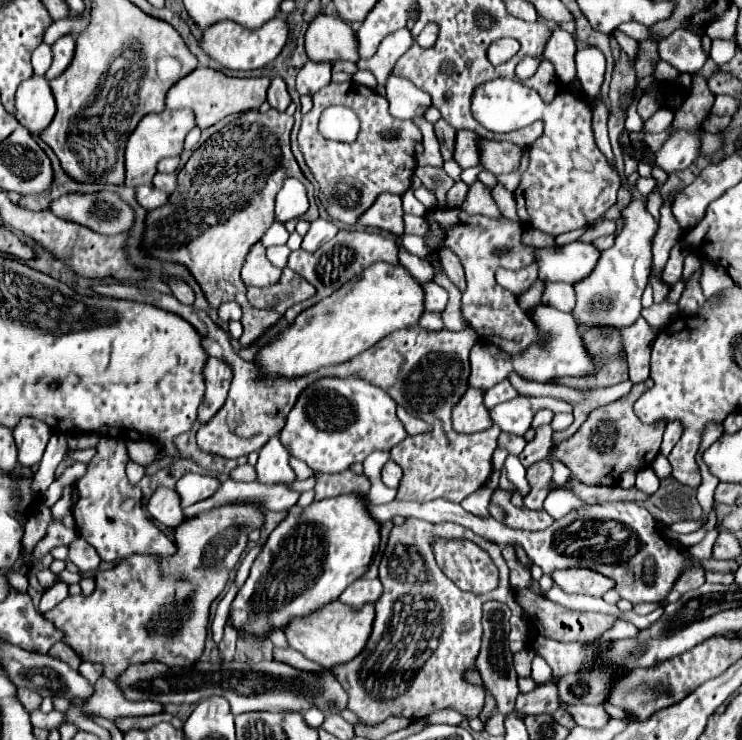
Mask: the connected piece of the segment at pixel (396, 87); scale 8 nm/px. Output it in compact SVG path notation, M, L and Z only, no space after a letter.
M388 77L386 83L386 99L390 103L390 115L394 119L414 121L416 117L424 117L426 109L432 105L432 99L426 91L412 87L412 83L400 77Z

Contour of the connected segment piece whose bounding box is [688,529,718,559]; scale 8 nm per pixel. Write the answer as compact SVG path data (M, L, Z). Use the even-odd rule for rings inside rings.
M710 529L710 531L706 533L706 537L704 537L698 545L694 545L694 547L688 549L690 555L696 557L696 559L710 557L710 551L712 551L712 545L714 545L714 541L716 541L716 535L718 535L718 529Z

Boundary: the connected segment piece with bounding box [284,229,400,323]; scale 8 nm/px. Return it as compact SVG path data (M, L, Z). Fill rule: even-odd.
M340 229L332 241L320 245L314 253L308 253L308 251L304 251L304 249L294 251L294 253L290 255L290 259L288 259L288 267L290 267L294 273L302 275L308 283L312 283L312 285L316 287L316 295L310 297L310 299L306 299L306 301L302 301L302 303L292 305L292 307L284 313L286 321L292 323L292 319L294 319L300 311L304 311L306 307L318 303L320 299L332 295L332 293L338 291L346 281L352 281L354 277L358 277L366 267L370 267L370 265L374 265L374 263L378 263L378 261L384 261L384 263L390 263L390 265L398 265L398 263L400 263L400 261L398 261L398 253L400 253L400 247L398 247L398 243L396 243L394 237L388 237L388 235L384 237L384 235L380 235L380 233L366 233L366 231L350 231L350 229Z

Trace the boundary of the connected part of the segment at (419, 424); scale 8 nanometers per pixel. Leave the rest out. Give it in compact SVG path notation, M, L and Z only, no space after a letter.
M398 405L396 408L397 417L400 419L408 435L415 435L429 431L431 427L412 413L408 413L404 407Z

